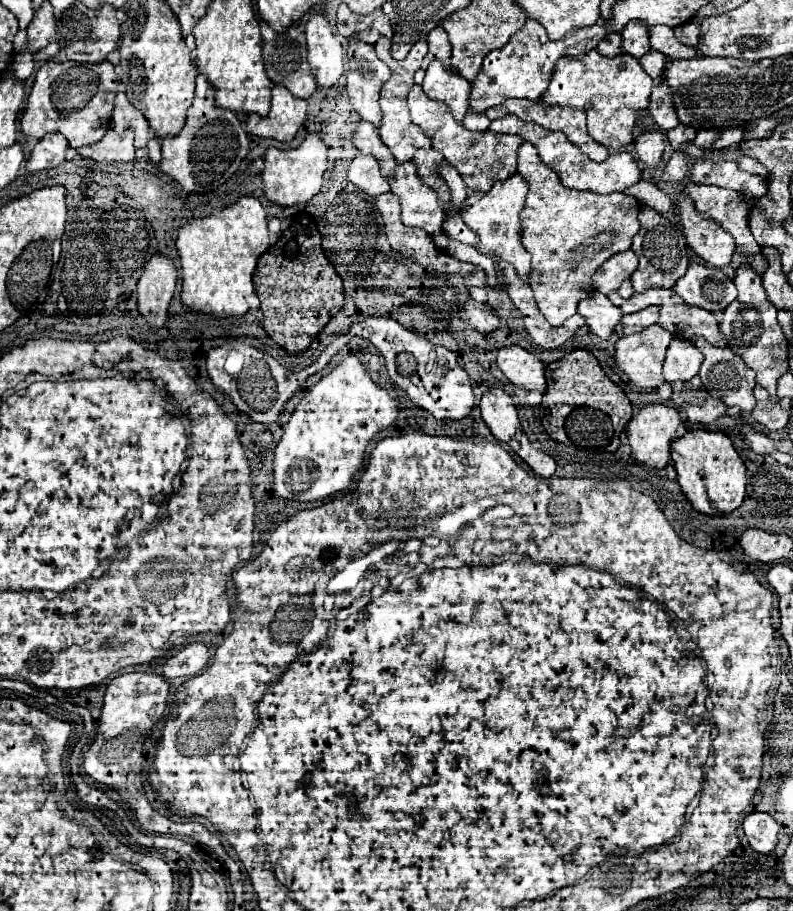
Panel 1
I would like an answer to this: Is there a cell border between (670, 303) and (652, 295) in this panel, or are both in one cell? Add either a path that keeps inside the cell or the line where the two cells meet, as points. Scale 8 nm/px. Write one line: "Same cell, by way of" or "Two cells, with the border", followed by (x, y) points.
Same cell, by way of (663, 294)

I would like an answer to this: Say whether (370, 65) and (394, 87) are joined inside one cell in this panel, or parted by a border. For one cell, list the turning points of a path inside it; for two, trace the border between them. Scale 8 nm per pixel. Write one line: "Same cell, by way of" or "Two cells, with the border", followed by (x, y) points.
Two cells, with the border (374, 45), (377, 56), (390, 68), (391, 71), (390, 78), (380, 87), (379, 104), (382, 112), (382, 122), (380, 123), (379, 127)

